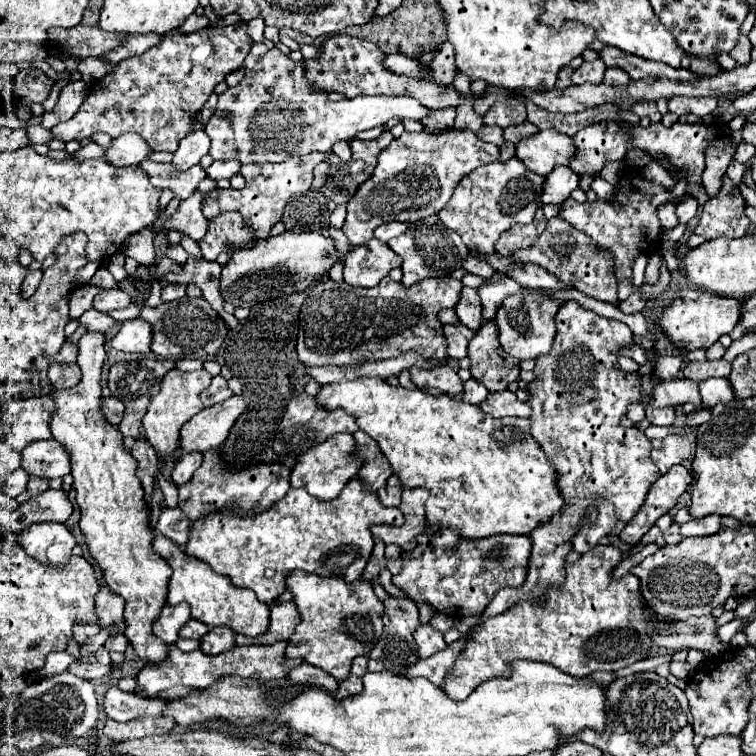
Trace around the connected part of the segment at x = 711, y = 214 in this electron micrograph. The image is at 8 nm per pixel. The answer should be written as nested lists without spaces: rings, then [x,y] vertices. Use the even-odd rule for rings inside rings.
[[[722,177],[722,187],[716,197],[710,197],[700,213],[700,221],[694,227],[696,235],[706,239],[716,237],[742,237],[750,225],[750,219],[744,215],[746,201],[736,183]]]

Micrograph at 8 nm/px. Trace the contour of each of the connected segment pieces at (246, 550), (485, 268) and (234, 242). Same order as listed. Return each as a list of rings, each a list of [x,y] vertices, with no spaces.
[[[350,479],[348,485],[342,489],[342,493],[328,503],[310,497],[306,489],[290,489],[286,497],[266,513],[258,513],[242,519],[234,515],[216,513],[212,517],[194,521],[190,525],[190,541],[186,543],[186,555],[198,557],[206,565],[210,565],[216,573],[226,575],[234,585],[252,589],[262,603],[270,603],[284,593],[282,575],[294,569],[302,569],[322,577],[342,577],[348,583],[356,581],[362,575],[374,549],[374,539],[370,529],[380,523],[400,527],[404,523],[404,515],[400,513],[398,507],[384,507],[378,501],[376,493],[362,493],[358,479]]]
[[[468,255],[468,257],[466,257],[466,261],[462,263],[462,267],[464,267],[468,273],[480,275],[480,277],[484,277],[484,279],[488,279],[488,277],[494,273],[492,265],[488,265],[486,261],[482,261],[482,259],[476,259],[476,257],[472,257],[472,255]]]
[[[224,211],[208,219],[208,231],[198,241],[198,247],[206,261],[216,261],[220,253],[234,253],[254,243],[254,229],[244,223],[244,217],[238,211]]]

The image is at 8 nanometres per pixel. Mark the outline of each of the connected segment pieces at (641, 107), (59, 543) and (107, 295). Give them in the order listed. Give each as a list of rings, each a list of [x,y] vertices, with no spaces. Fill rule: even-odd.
[[[652,101],[636,103],[636,105],[632,107],[632,111],[634,111],[638,117],[648,117],[650,121],[660,121],[660,119],[662,119],[662,115],[658,113],[658,109],[656,109],[656,105],[654,105]]]
[[[64,523],[30,525],[18,533],[22,549],[40,563],[46,565],[66,565],[76,545],[76,537],[68,531]]]
[[[108,289],[108,291],[102,291],[100,295],[94,297],[94,303],[92,303],[92,309],[96,311],[114,311],[114,309],[124,309],[132,303],[132,297],[122,291],[122,289]]]

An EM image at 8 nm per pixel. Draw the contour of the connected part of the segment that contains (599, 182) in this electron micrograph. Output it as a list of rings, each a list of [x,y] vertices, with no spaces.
[[[595,177],[592,182],[590,189],[593,190],[597,197],[602,200],[610,200],[614,194],[614,186],[612,186],[607,181],[601,179],[600,177]]]

